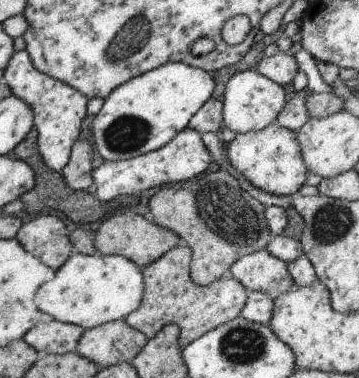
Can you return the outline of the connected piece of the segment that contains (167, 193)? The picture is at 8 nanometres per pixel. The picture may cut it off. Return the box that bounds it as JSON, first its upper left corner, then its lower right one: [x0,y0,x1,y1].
[148,170,270,286]

